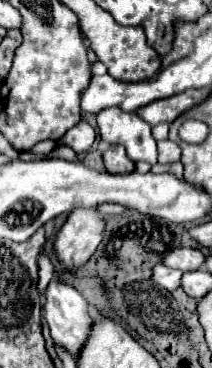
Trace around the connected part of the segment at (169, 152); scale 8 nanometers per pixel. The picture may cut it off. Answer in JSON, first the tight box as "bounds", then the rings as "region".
{"bounds":[158,141,180,163],"region":[[[160,141],[158,143],[158,163],[174,163],[180,161],[180,147],[172,141]]]}

